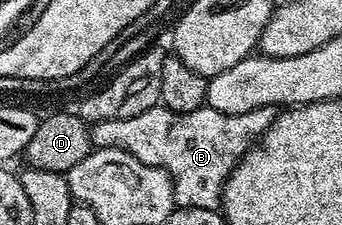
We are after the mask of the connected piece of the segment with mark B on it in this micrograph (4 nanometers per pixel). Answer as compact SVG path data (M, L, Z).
M266 105L245 115L225 115L206 107L188 113L174 113L162 107L141 111L129 119L105 119L90 126L96 149L129 151L141 163L164 169L171 176L178 208L219 209L223 188L237 163L275 122L276 110Z

